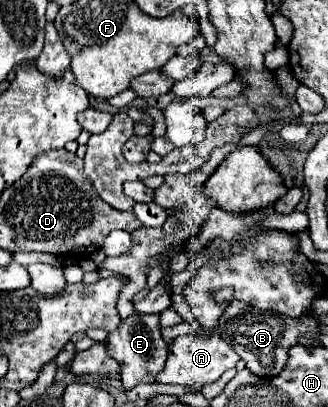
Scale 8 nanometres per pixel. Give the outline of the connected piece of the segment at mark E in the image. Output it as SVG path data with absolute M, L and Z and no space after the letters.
M133 313L129 319L123 319L119 327L109 335L107 349L113 357L117 357L121 365L121 381L123 387L129 391L139 383L155 383L155 377L161 373L167 361L167 343L161 339L161 325L159 315L139 315Z

